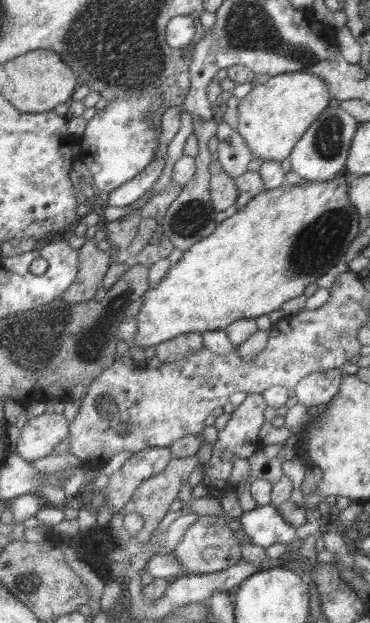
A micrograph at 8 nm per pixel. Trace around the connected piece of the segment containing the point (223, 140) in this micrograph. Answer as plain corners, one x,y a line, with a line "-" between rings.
223,121
217,123
217,158
221,169
233,179
247,171
252,155
244,139

